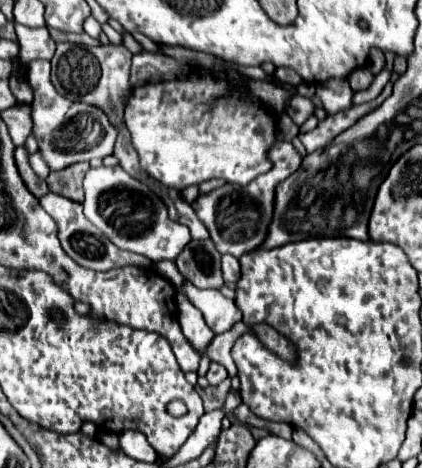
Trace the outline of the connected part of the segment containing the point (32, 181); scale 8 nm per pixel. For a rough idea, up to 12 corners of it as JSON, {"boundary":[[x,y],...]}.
{"boundary":[[16,147],[16,161],[30,193],[46,195],[46,181],[32,171],[28,151]]}

